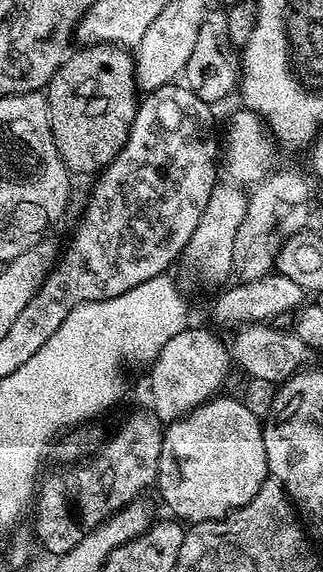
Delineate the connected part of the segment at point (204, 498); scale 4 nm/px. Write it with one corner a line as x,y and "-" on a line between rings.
217,396
203,402
179,418
177,422
165,425
162,440
160,467
156,473
160,498
168,505
173,519
184,524
209,522
215,518
225,518
233,510
242,508
258,496
258,488
270,477
266,460
266,444
261,419
244,402
236,398

